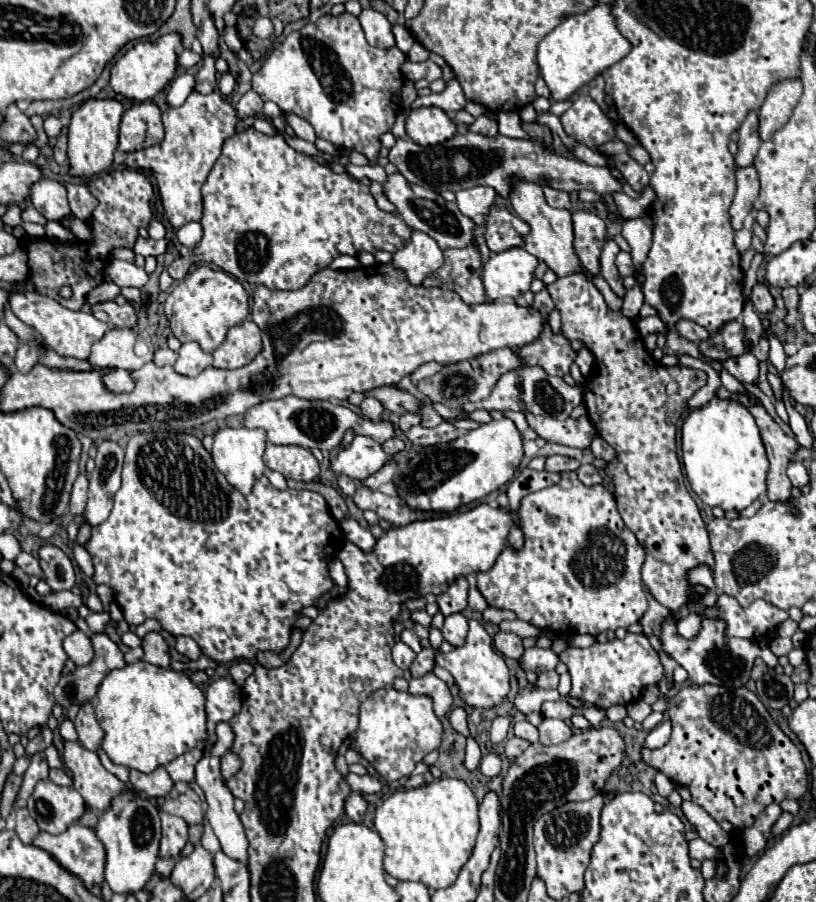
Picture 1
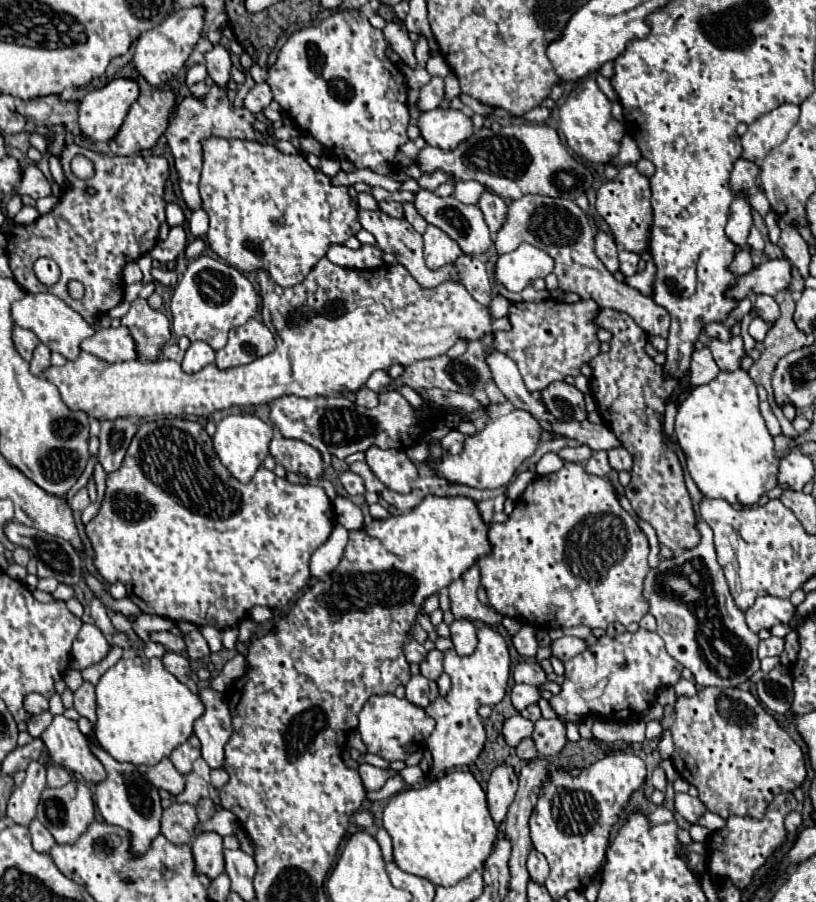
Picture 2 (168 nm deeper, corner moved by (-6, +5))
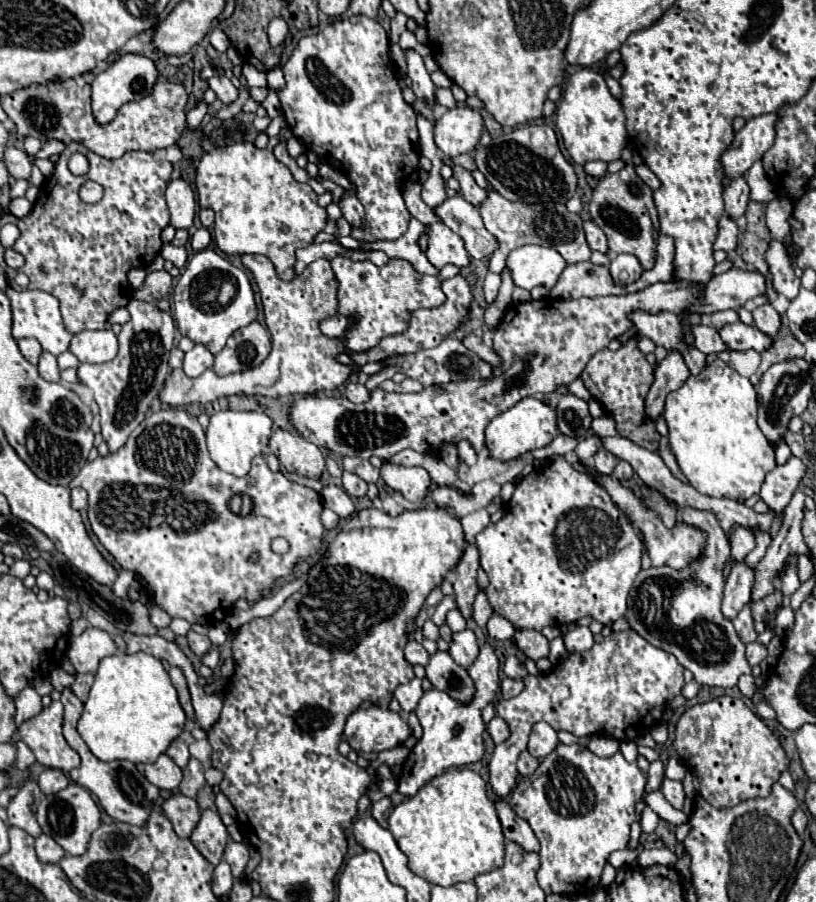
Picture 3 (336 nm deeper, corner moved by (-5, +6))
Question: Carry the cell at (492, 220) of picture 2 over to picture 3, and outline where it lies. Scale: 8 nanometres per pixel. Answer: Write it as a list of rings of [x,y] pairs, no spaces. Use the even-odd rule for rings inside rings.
[[[443,158],[443,164],[447,164],[447,166],[451,166],[451,168],[453,168],[453,176],[455,176],[455,178],[457,178],[457,182],[461,184],[463,198],[465,198],[467,202],[471,202],[473,206],[477,206],[477,202],[481,202],[481,198],[485,198],[487,190],[479,188],[479,186],[475,184],[475,180],[473,180],[471,172],[467,172],[467,170],[465,170],[465,168],[461,168],[461,166],[455,166],[449,158]]]

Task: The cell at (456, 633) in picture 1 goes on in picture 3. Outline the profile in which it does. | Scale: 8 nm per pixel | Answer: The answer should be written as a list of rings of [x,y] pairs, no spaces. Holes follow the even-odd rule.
[[[463,630],[463,632],[453,634],[449,654],[451,654],[451,658],[453,658],[459,666],[469,668],[469,666],[475,662],[477,654],[479,654],[479,646],[477,646],[475,634],[473,634],[471,630]]]

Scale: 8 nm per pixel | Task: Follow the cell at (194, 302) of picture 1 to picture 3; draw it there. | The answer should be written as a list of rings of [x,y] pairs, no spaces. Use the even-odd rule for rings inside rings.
[[[211,248],[195,252],[191,262],[185,266],[185,272],[179,276],[173,290],[173,306],[181,336],[191,338],[195,344],[203,344],[211,354],[221,352],[227,338],[235,330],[251,324],[257,318],[255,296],[247,274]]]

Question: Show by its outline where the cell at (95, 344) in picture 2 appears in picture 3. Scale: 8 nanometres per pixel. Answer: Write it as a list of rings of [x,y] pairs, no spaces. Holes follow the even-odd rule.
[[[85,330],[73,336],[69,352],[89,364],[109,362],[117,356],[117,336],[111,330]]]

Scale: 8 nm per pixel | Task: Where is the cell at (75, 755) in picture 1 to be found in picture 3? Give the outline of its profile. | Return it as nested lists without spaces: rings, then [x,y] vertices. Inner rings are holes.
[[[51,702],[51,706],[45,706],[37,716],[25,720],[17,728],[17,734],[19,740],[33,750],[39,764],[69,772],[79,766],[79,758],[61,734],[61,714],[61,702]]]

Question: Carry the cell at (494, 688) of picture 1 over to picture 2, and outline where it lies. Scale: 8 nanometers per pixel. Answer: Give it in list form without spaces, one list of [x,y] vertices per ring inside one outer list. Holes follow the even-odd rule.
[[[482,627],[478,629],[478,647],[472,655],[460,657],[454,649],[448,649],[444,653],[444,671],[452,679],[452,689],[446,697],[438,697],[426,713],[434,717],[436,729],[434,735],[428,739],[428,749],[432,753],[432,771],[430,779],[436,777],[440,771],[446,771],[456,765],[468,765],[476,761],[480,755],[486,733],[484,725],[480,723],[478,717],[478,707],[480,705],[496,705],[504,699],[506,689],[508,689],[508,679],[510,679],[510,653],[506,647],[506,641],[498,631],[492,627]]]

